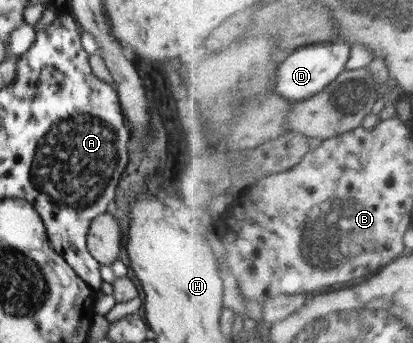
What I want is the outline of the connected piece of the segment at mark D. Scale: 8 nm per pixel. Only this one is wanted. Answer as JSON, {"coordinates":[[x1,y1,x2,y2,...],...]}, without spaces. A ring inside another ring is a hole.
{"coordinates":[[329,42,324,46,306,46,294,50,280,62,274,77,274,93,290,101,298,102,322,92,332,80,336,80,346,69,350,58,350,45,346,42]]}

